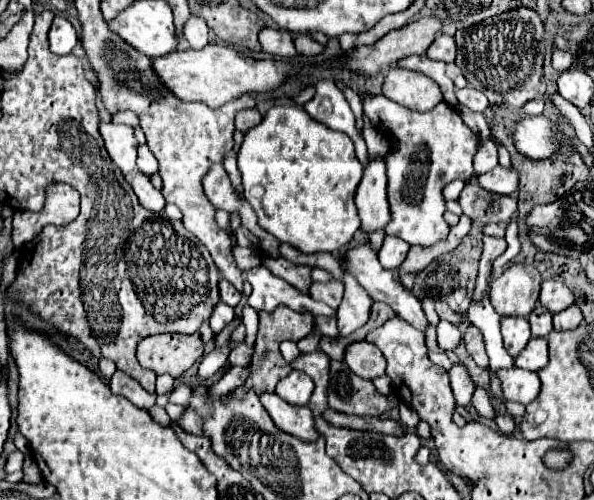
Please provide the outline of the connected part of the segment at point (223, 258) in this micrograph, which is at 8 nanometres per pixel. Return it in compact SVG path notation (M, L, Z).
M159 85L159 97L153 103L143 103L137 107L141 115L141 129L147 137L147 145L151 153L159 161L159 175L163 179L163 197L167 203L175 203L183 213L183 225L207 247L211 253L219 273L231 281L241 293L243 293L243 277L237 269L235 257L231 253L231 239L229 233L225 233L213 219L215 207L207 201L201 179L207 173L207 169L213 163L223 163L223 155L233 149L233 117L239 109L255 107L255 97L243 95L237 97L221 109L211 109L201 103L185 103L177 97L171 97L163 85Z

